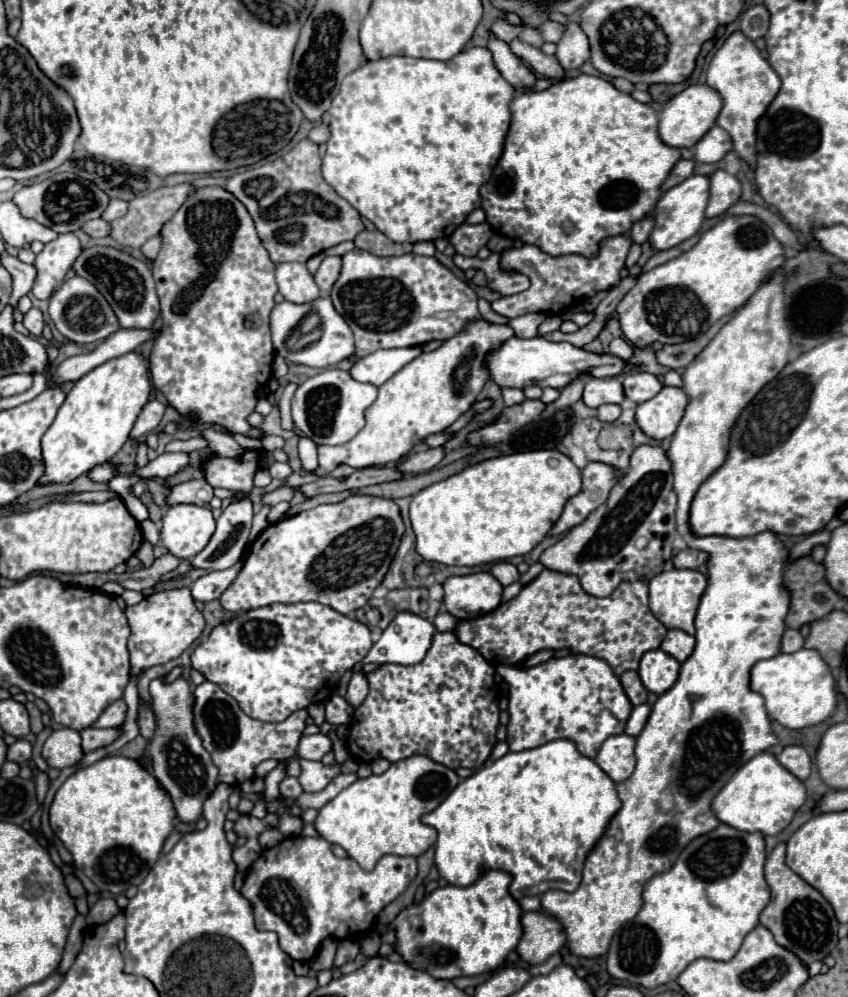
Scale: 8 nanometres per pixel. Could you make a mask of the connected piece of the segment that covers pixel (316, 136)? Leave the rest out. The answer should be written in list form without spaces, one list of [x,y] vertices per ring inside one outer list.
[[[324,123],[316,125],[316,127],[310,131],[308,139],[310,139],[312,143],[318,143],[318,145],[320,145],[320,143],[326,143],[326,141],[330,139],[330,127],[324,125]]]

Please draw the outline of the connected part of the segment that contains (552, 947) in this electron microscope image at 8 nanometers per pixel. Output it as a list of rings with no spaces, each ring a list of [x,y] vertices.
[[[540,911],[524,913],[520,923],[524,933],[516,951],[530,965],[544,963],[550,955],[558,953],[566,943],[562,925],[552,917],[548,919],[548,915],[544,913],[540,915]]]

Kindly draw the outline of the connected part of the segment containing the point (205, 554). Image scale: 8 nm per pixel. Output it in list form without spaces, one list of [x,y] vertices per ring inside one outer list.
[[[242,499],[230,507],[226,507],[216,521],[216,533],[212,535],[210,543],[194,555],[190,561],[196,569],[228,569],[232,567],[244,553],[248,543],[250,527],[242,527]]]

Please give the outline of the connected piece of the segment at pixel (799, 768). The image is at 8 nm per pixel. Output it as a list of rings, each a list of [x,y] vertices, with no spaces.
[[[794,745],[784,747],[784,751],[780,753],[778,761],[780,761],[792,775],[796,775],[798,779],[802,779],[802,781],[808,779],[810,769],[812,769],[812,763],[810,763],[810,757],[808,757],[808,753],[806,753],[804,747],[794,747]]]

